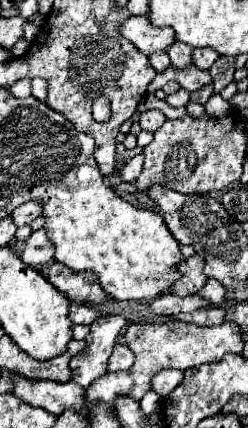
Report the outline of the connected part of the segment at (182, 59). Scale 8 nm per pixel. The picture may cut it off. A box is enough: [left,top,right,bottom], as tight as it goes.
[166,41,192,69]

